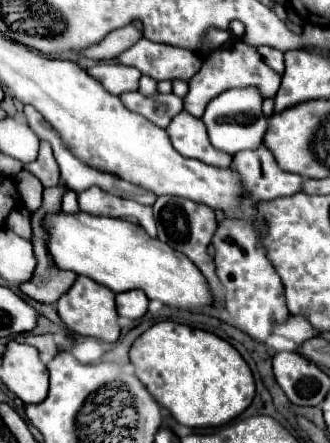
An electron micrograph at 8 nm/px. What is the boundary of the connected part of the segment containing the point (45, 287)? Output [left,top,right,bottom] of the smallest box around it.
[19,226,77,304]

